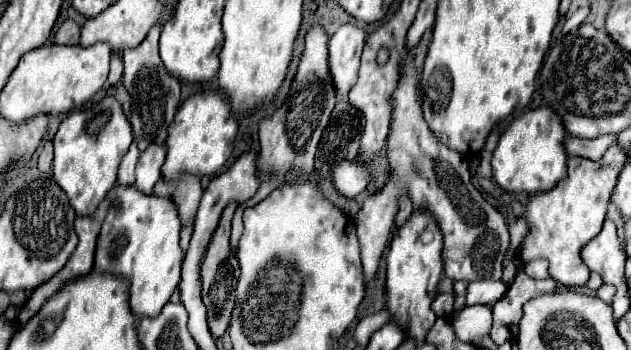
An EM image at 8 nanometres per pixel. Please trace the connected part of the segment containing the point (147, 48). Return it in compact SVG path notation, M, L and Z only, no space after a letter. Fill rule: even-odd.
M154 25L138 47L126 49L124 53L124 87L130 95L130 125L140 151L146 151L152 143L164 145L168 127L180 105L180 83L164 69L162 59L158 57L160 31L162 25Z

